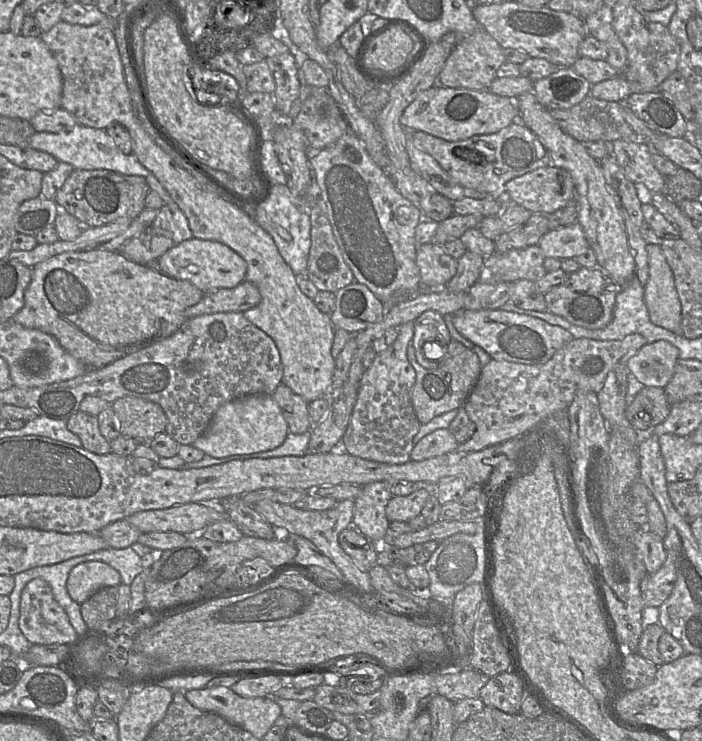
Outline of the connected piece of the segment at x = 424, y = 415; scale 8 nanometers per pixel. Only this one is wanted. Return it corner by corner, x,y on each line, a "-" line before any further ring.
454,339
448,345
448,352
442,364
435,370
426,369
418,363
415,349
411,343
407,348
407,358
416,371
411,402
422,425
427,424
439,415
462,407
475,386
482,369
477,354

